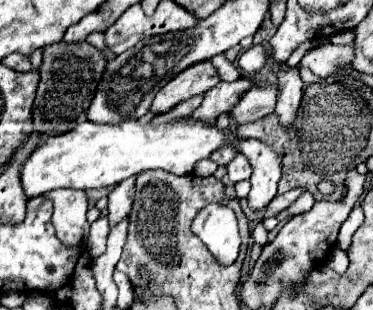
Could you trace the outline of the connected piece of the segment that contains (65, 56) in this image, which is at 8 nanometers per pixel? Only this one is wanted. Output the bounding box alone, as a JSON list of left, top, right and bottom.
[32,42,106,136]

